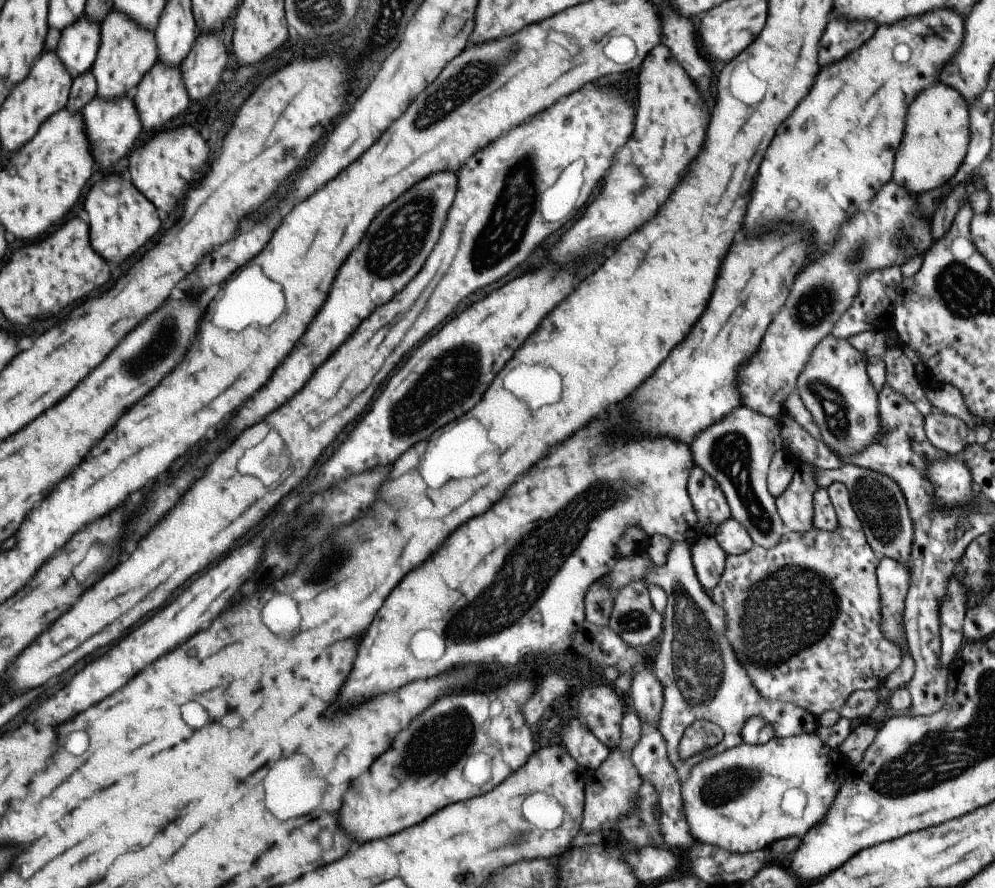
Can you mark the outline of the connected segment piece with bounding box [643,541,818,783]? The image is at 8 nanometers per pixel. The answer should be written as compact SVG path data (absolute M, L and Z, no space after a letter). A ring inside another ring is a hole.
M671 541L671 546L669 546L667 556L665 556L665 564L657 568L657 566L651 563L651 566L647 568L647 574L645 574L643 580L647 585L656 584L659 588L662 588L666 596L666 605L664 612L661 614L661 640L659 640L659 651L653 660L652 673L663 689L663 704L659 712L656 729L661 735L663 742L665 742L667 760L669 760L669 764L673 765L679 783L687 778L687 774L689 774L689 770L693 768L694 763L699 764L701 760L705 760L705 757L721 754L721 752L725 752L725 750L741 744L741 726L743 726L745 720L751 718L751 716L763 718L763 720L773 728L775 737L790 737L801 733L813 733L818 724L817 718L809 714L806 710L803 710L799 705L795 706L795 704L791 703L765 700L765 698L755 690L755 687L751 684L751 680L749 680L749 676L747 676L747 672L745 672L743 668L739 666L739 662L735 660L733 648L727 644L727 640L725 640L725 636L723 636L723 626L725 626L725 622L723 622L723 620L725 620L725 618L723 618L723 614L725 614L723 608L717 606L717 604L710 599L708 592L701 588L695 576L689 545L690 543L688 542ZM698 720L711 721L717 724L722 730L723 738L721 742L713 746L713 748L705 748L705 750L697 752L695 756L692 756L692 760L679 760L679 756L677 756L677 746L684 728L687 728L689 724L693 724L693 722Z

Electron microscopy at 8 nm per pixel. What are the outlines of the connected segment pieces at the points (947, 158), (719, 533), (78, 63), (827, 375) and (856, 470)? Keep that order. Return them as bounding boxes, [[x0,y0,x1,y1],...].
[[893,84,969,194],[713,518,753,556],[54,14,100,78],[795,334,883,456],[833,464,913,568]]

